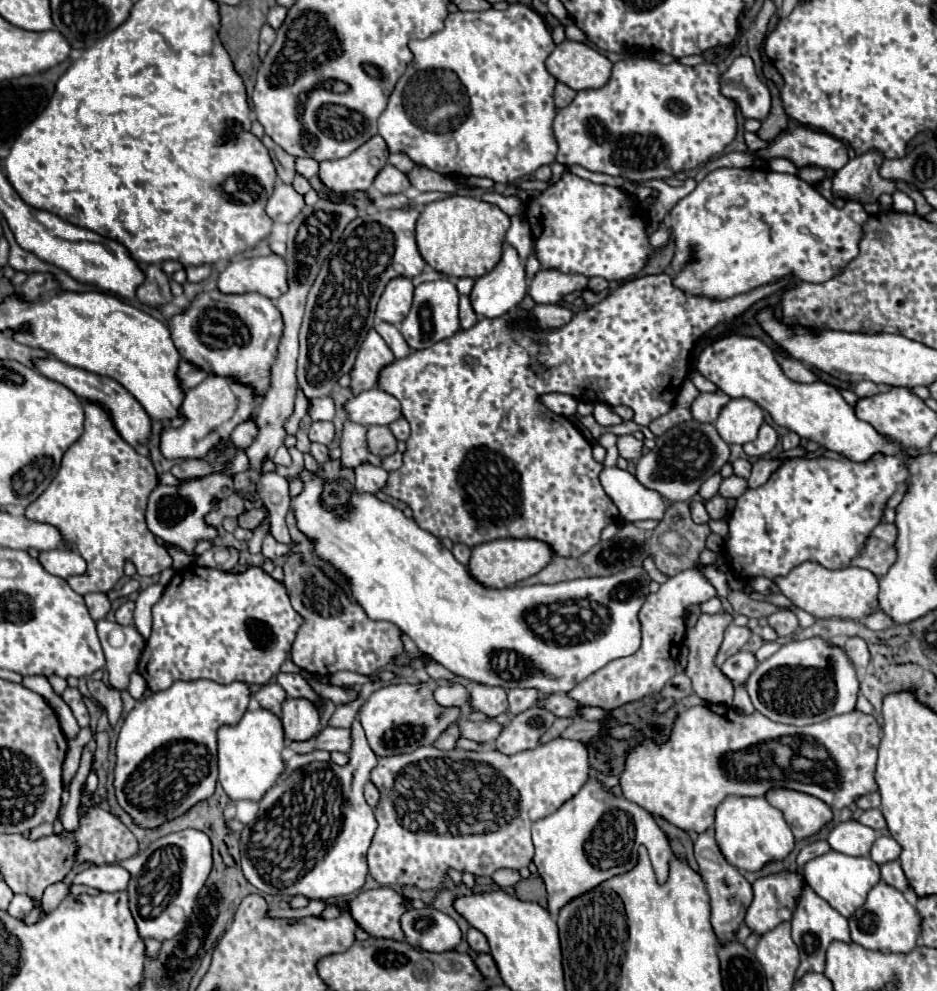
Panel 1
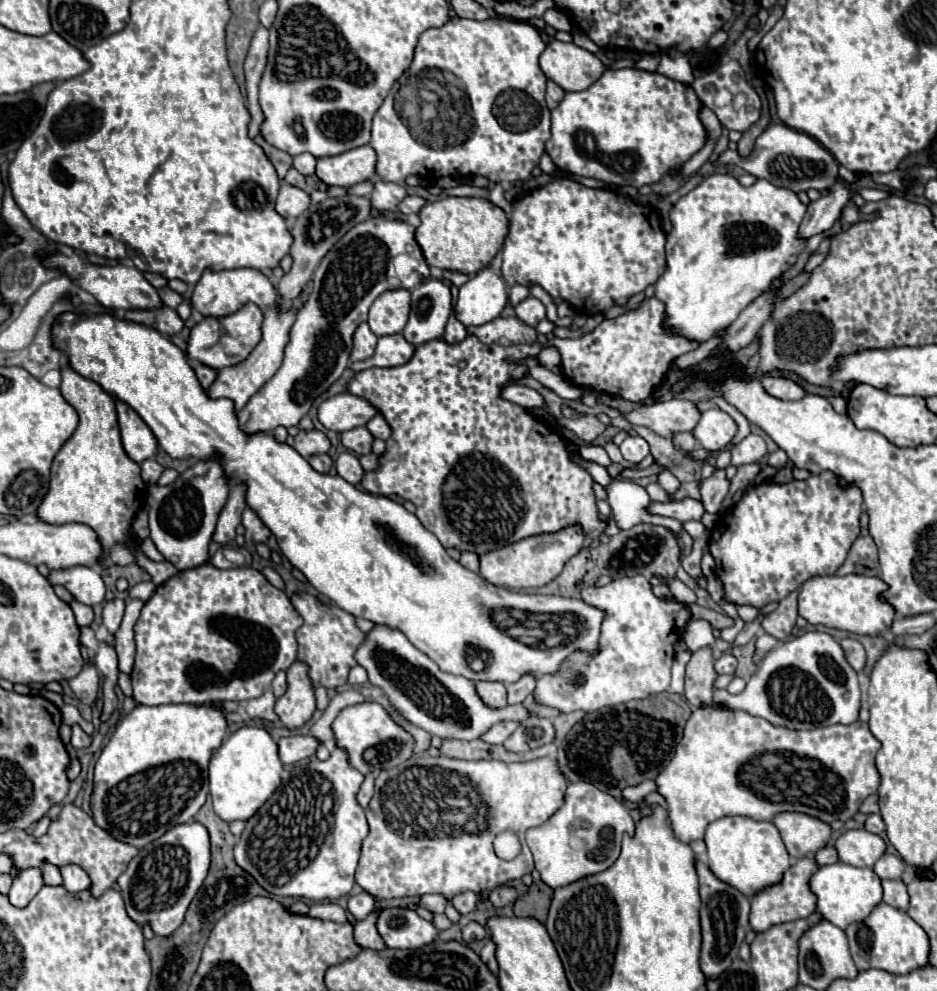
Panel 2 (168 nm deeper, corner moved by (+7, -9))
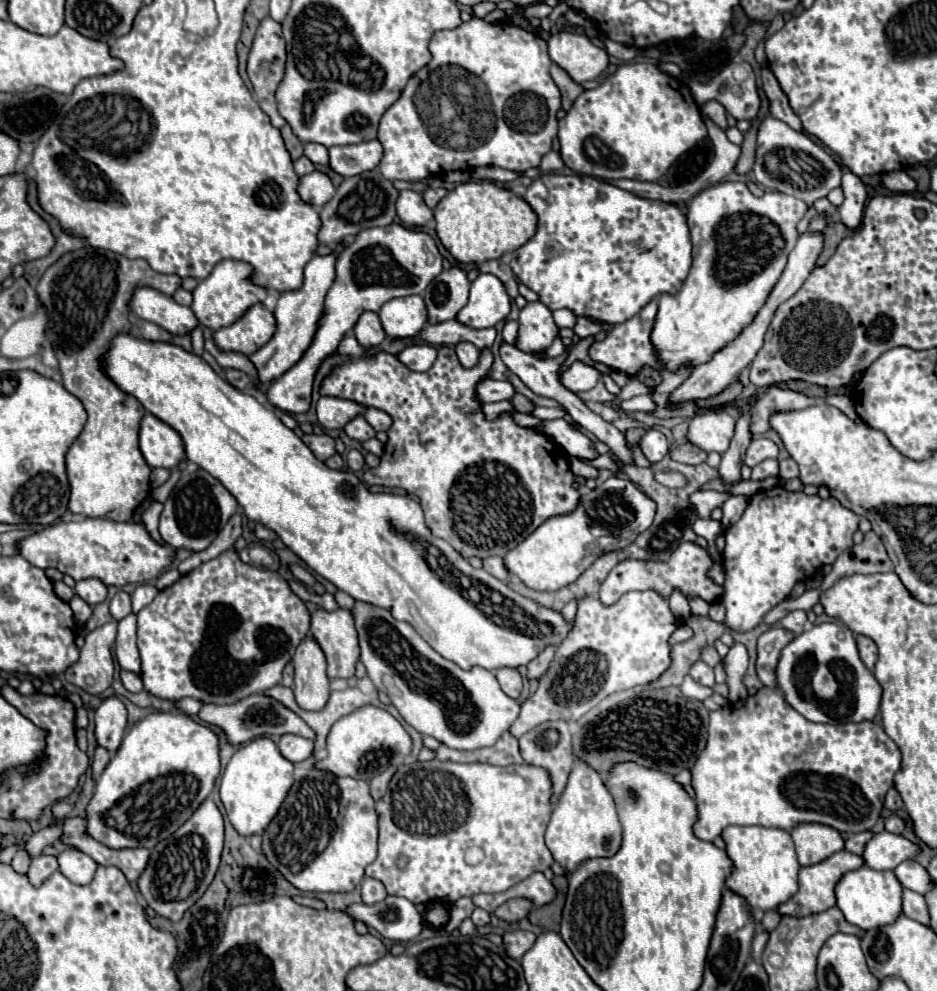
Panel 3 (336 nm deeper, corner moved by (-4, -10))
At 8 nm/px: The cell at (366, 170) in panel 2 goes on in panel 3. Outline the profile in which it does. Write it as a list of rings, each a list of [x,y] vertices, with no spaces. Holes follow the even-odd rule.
[[[377,139],[369,143],[331,147],[329,149],[329,165],[335,173],[343,177],[353,177],[365,171],[373,171],[383,157],[383,147]]]

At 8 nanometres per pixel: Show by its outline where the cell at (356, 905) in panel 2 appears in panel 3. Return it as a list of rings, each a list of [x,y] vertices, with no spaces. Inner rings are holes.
[[[367,877],[361,883],[361,895],[363,895],[363,903],[365,905],[375,905],[375,903],[381,903],[387,897],[387,891],[385,891],[381,881]]]

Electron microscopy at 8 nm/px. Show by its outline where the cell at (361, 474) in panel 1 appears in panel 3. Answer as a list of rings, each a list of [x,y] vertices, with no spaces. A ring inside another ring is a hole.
[[[351,449],[347,455],[347,465],[351,471],[361,471],[365,467],[365,459],[357,449]]]

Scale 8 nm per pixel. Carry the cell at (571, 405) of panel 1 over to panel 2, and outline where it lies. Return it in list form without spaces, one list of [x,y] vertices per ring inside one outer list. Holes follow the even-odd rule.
[[[510,384],[510,386],[502,386],[502,398],[520,404],[522,408],[544,408],[544,400],[542,396],[526,386],[518,386],[518,384]]]

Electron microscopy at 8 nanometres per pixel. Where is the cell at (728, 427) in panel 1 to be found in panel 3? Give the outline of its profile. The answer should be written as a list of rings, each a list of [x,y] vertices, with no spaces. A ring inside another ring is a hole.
[[[707,411],[703,415],[695,415],[689,423],[687,439],[711,453],[725,453],[735,435],[735,419],[725,411]]]

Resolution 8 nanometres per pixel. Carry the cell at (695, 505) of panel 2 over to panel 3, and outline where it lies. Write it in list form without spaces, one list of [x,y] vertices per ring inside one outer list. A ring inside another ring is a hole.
[[[609,477],[593,491],[581,493],[577,511],[547,519],[529,539],[517,545],[503,557],[503,563],[511,575],[517,575],[527,587],[537,591],[557,591],[571,585],[599,555],[617,551],[633,543],[655,517],[655,501],[643,495],[631,481],[621,477]]]

